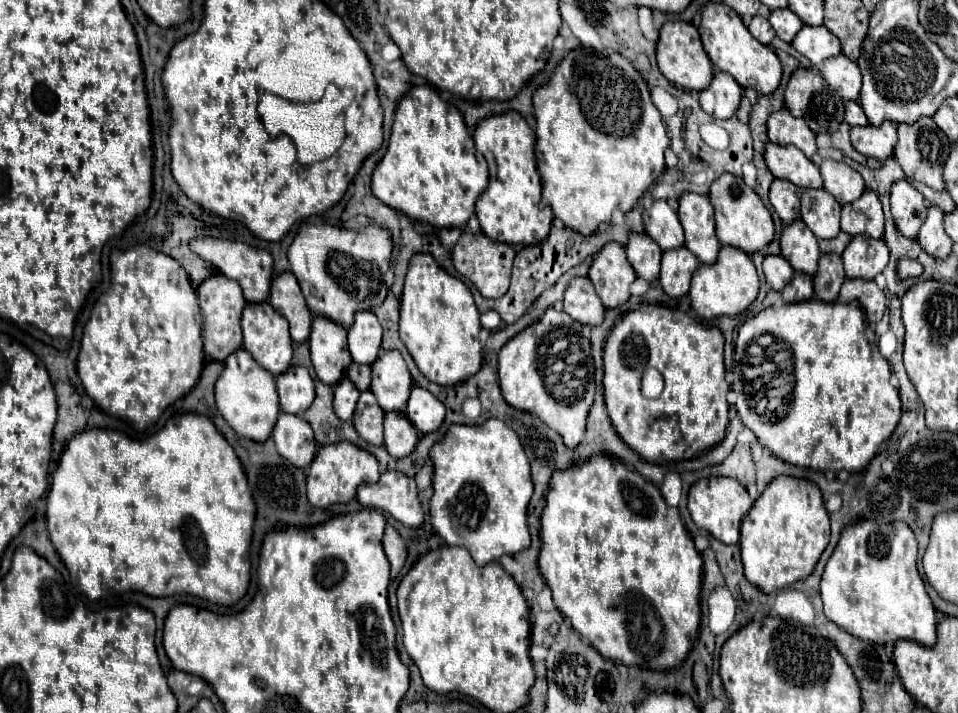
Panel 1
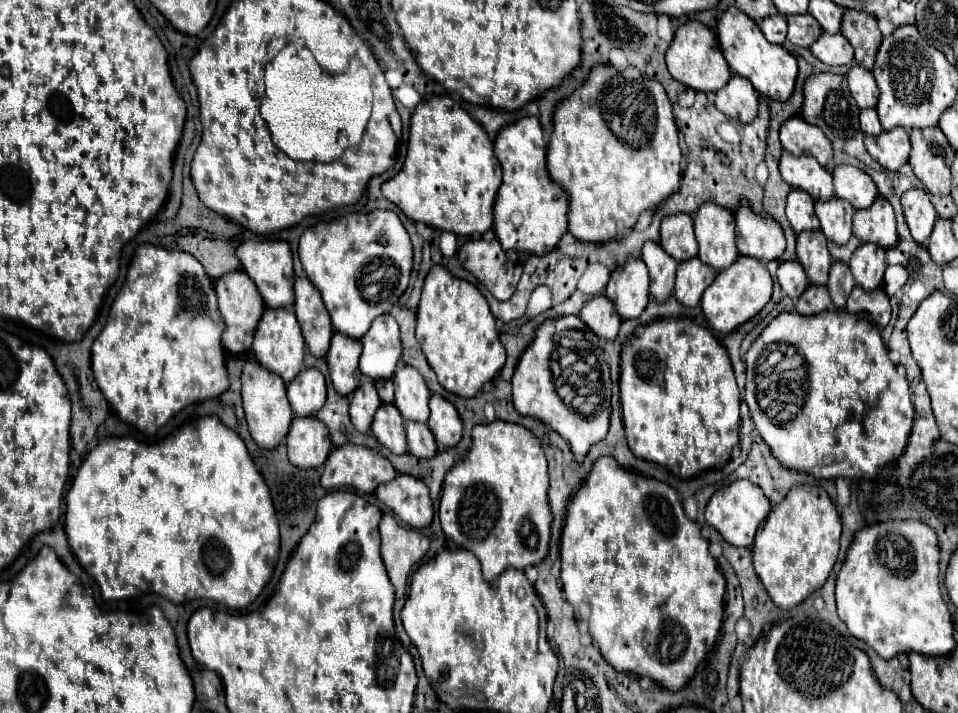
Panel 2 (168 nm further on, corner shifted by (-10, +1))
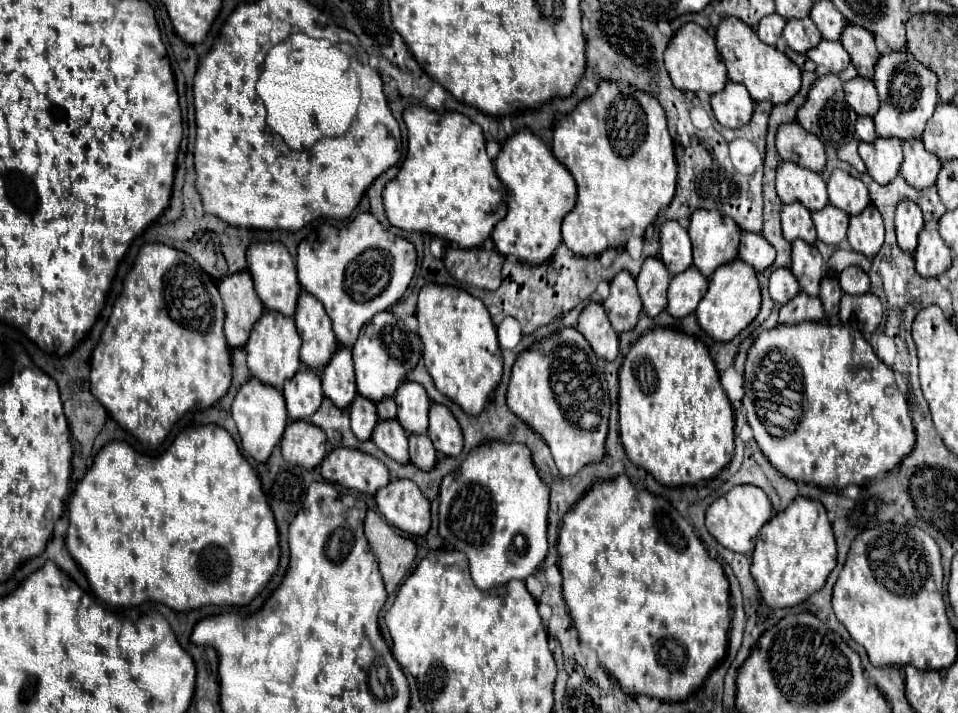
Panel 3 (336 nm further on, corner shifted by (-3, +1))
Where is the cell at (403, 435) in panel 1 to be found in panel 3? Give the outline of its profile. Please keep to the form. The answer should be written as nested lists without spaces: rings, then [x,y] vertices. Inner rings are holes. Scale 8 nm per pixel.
[[[408,435],[410,443],[410,463],[420,467],[422,471],[430,471],[436,465],[436,449],[428,435]]]

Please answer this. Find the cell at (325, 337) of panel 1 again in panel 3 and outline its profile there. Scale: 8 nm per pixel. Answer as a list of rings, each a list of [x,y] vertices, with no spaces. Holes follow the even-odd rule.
[[[338,349],[332,361],[324,367],[322,373],[322,387],[324,395],[336,403],[340,409],[348,409],[356,397],[356,383],[354,383],[354,367],[352,367],[352,353],[348,349]]]

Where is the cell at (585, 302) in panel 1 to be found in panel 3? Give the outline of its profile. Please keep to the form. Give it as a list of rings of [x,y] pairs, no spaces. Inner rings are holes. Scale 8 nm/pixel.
[[[590,303],[582,311],[578,331],[584,335],[600,359],[614,361],[618,357],[618,333],[612,329],[608,315],[600,303]]]

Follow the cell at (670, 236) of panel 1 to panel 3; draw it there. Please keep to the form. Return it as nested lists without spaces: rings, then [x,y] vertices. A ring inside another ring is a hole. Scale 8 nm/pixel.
[[[666,221],[660,227],[660,259],[670,275],[678,275],[692,265],[688,231],[678,221]]]

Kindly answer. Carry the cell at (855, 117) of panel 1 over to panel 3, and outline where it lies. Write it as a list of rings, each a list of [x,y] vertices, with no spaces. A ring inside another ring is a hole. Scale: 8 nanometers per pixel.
[[[858,117],[856,121],[856,133],[862,141],[872,143],[876,139],[876,131],[874,131],[874,121],[872,117]]]

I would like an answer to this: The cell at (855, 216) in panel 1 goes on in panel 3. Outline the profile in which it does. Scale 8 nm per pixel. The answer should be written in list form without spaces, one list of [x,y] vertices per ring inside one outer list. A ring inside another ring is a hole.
[[[866,207],[860,215],[850,217],[848,227],[848,243],[854,251],[874,257],[884,243],[884,223],[876,207]]]

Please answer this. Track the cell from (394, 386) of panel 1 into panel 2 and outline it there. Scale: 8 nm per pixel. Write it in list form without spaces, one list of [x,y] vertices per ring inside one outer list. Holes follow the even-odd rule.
[[[399,363],[393,377],[395,385],[395,407],[401,411],[403,419],[413,419],[413,421],[427,421],[429,415],[429,397],[431,391],[425,385],[425,379],[421,373],[407,365]]]

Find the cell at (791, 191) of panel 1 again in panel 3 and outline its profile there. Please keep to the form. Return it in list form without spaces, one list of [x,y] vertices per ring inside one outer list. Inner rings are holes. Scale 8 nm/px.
[[[802,203],[784,205],[782,231],[790,243],[796,239],[802,239],[802,241],[812,245],[816,241],[816,231],[814,231],[814,223],[810,219],[810,211]]]

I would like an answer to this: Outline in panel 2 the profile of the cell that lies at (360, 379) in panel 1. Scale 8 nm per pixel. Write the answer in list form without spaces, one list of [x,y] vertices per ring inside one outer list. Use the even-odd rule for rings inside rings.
[[[377,379],[375,389],[377,389],[381,401],[387,401],[387,403],[393,401],[393,383],[391,383],[391,379]]]

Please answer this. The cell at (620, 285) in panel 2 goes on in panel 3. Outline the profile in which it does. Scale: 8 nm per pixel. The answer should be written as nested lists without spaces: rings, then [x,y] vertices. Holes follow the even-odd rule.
[[[620,271],[610,283],[610,295],[604,301],[604,309],[610,317],[610,323],[616,333],[632,331],[638,323],[642,311],[642,301],[634,283],[634,277],[628,271]]]

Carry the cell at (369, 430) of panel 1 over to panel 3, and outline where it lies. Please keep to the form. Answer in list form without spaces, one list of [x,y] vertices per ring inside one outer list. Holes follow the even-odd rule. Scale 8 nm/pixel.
[[[380,421],[372,433],[372,441],[382,449],[390,459],[400,465],[410,461],[408,457],[408,435],[398,421]]]

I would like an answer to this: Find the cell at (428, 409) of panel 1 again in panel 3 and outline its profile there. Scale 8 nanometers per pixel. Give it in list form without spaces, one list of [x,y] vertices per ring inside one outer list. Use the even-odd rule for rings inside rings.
[[[432,405],[430,407],[430,427],[428,427],[428,437],[432,439],[436,451],[448,457],[458,457],[464,447],[462,431],[454,415],[450,413],[448,407],[444,405]]]

